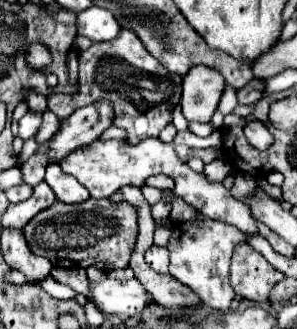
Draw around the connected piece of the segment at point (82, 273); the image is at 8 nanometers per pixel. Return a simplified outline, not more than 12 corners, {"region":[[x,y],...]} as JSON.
{"region":[[54,268],[52,278],[78,290],[88,300],[90,282],[86,270]]}

